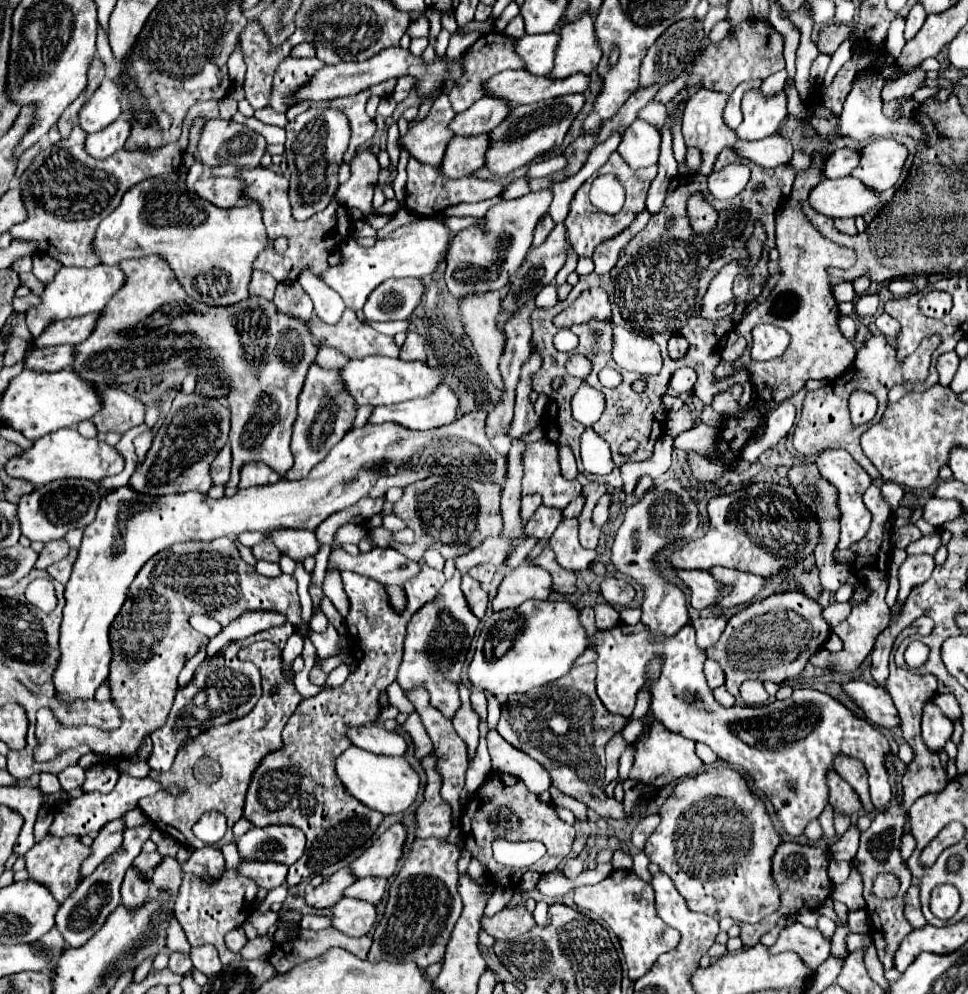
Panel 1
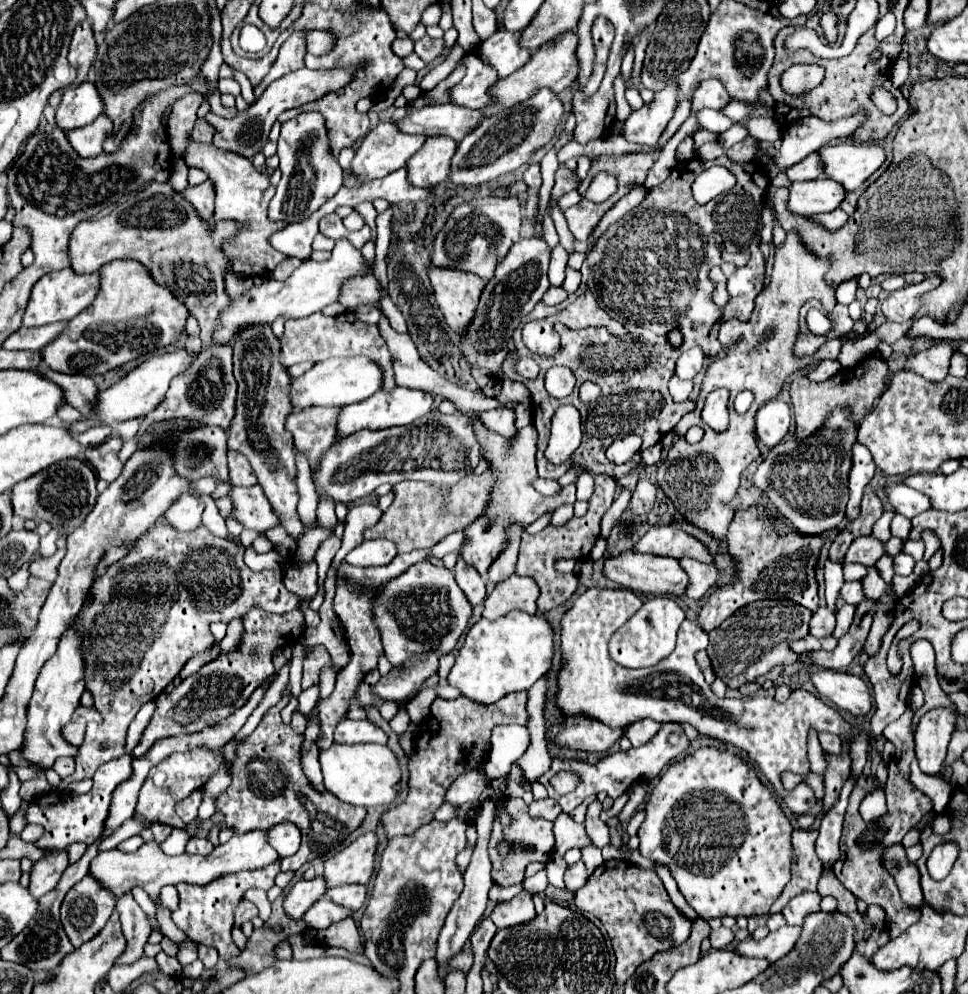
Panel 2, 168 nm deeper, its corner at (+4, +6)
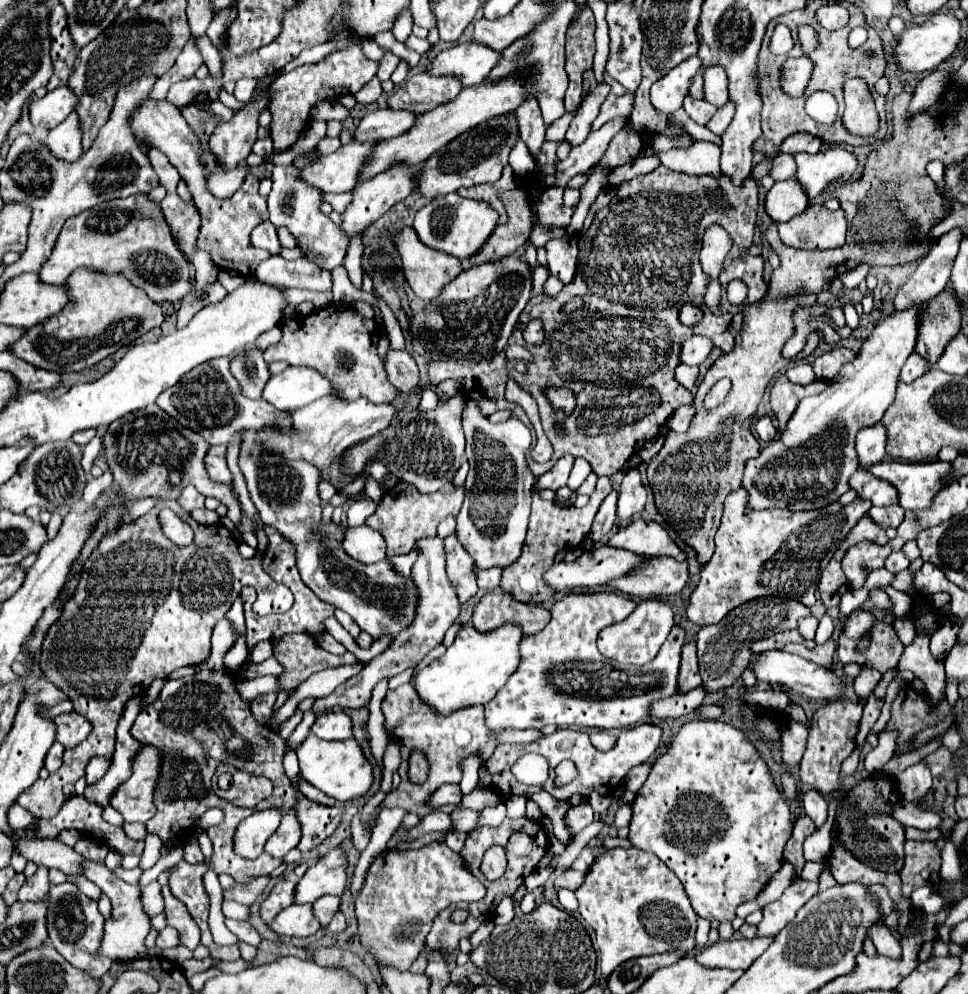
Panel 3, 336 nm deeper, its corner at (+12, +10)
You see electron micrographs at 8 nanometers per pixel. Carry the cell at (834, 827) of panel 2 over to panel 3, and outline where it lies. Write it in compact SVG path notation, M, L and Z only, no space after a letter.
M807 790L801 796L803 812L815 822L815 828L821 828L827 822L827 800L817 790Z

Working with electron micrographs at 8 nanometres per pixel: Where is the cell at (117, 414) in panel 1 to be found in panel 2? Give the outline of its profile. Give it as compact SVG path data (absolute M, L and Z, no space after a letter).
M39 366L35 372L47 380L55 382L63 390L63 400L67 404L71 404L73 408L77 408L83 416L89 416L89 408L93 404L93 398L97 396L97 386L89 376L61 374L61 372L43 368L43 366Z

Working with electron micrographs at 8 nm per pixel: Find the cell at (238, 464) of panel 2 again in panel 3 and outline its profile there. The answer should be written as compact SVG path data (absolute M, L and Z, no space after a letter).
M213 446L205 456L205 466L215 482L233 482L233 474L227 466L227 446Z

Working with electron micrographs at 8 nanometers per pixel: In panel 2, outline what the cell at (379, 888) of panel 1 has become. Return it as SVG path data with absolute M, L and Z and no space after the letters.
M337 886L337 888L327 890L325 898L349 910L359 910L365 902L365 894L367 894L365 886Z

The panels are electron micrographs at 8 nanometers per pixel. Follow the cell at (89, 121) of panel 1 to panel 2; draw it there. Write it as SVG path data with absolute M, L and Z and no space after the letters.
M93 82L77 84L63 92L59 108L55 110L55 124L61 130L81 128L91 124L101 114L101 98L97 98L97 90L93 90Z

